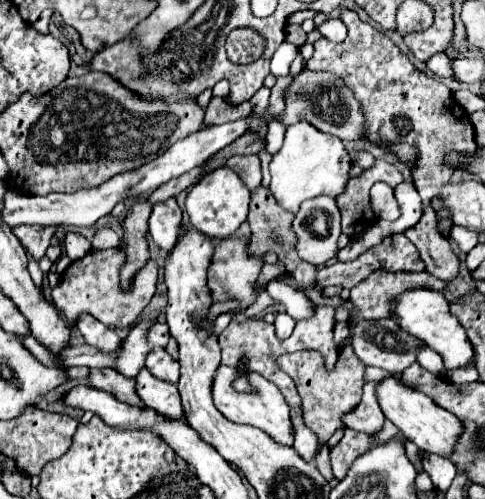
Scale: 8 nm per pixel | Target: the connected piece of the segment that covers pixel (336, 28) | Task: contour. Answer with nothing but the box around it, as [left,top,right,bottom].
[316,19,346,43]

